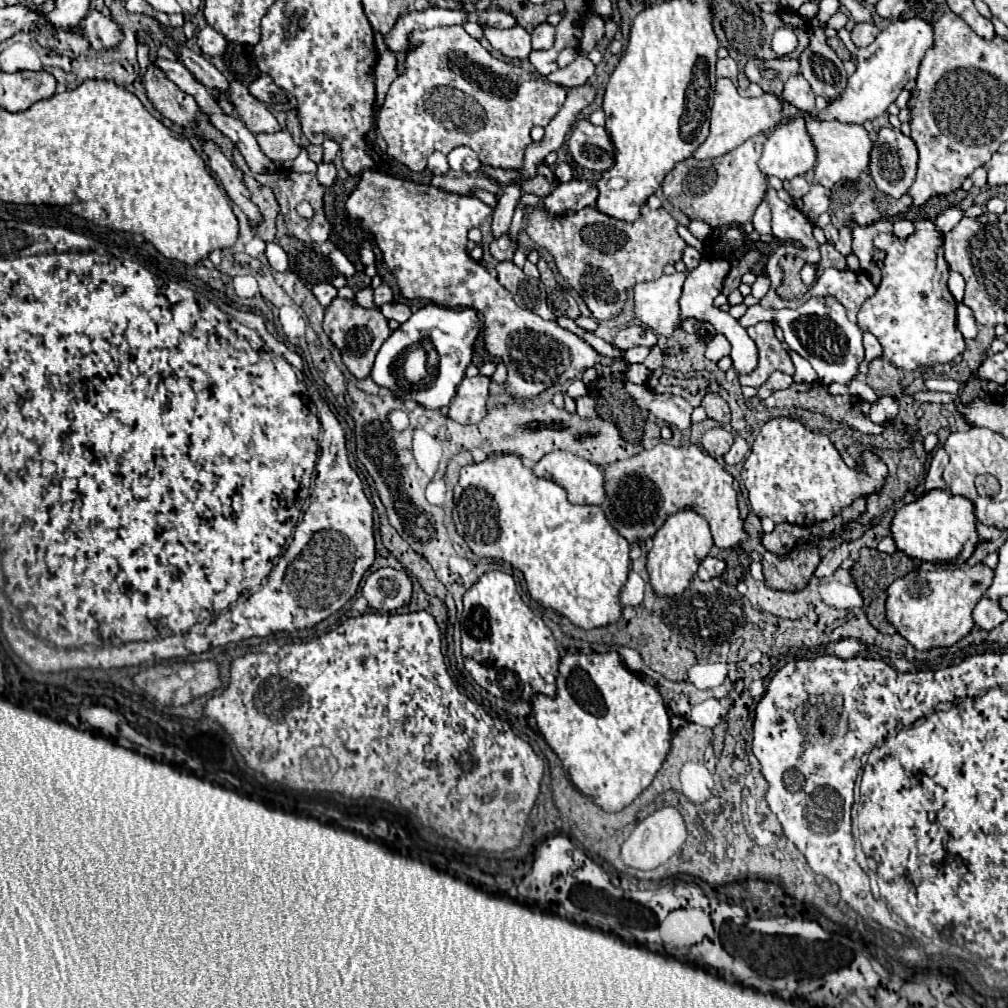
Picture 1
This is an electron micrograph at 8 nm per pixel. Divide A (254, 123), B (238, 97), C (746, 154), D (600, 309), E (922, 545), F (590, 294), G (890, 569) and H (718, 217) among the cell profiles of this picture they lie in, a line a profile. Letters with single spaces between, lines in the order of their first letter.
A B
C H
D F
E
G

